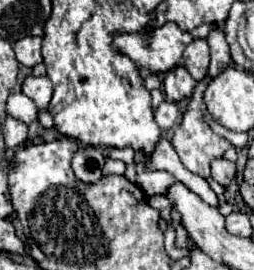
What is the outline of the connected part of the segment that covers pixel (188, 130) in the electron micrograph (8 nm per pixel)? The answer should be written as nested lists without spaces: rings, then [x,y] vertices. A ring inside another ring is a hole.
[[[207,79],[197,83],[195,93],[191,97],[191,103],[183,115],[181,125],[175,129],[173,135],[173,147],[181,159],[181,163],[201,175],[209,177],[209,165],[213,159],[223,157],[223,153],[231,147],[231,143],[219,135],[215,135],[207,123],[203,123],[203,115],[207,113],[203,103],[203,91],[205,91]]]

